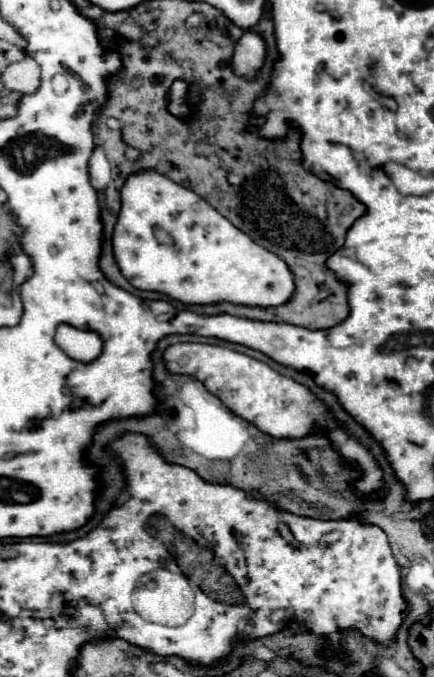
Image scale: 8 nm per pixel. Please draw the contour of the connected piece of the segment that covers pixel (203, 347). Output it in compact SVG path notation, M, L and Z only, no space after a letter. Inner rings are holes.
M192 342L174 344L164 352L164 360L170 372L198 378L206 386L206 390L218 396L234 414L252 422L254 426L258 426L260 430L268 432L274 438L300 438L300 436L306 436L314 424L326 426L334 442L334 448L346 460L358 462L358 466L364 472L362 480L356 482L358 494L370 494L382 488L382 470L378 468L376 460L370 456L370 452L362 444L348 438L344 430L336 426L332 414L320 402L316 402L314 394L306 386L294 382L292 378L280 376L268 364L256 358L234 352L230 348L212 346L212 344L192 344Z

